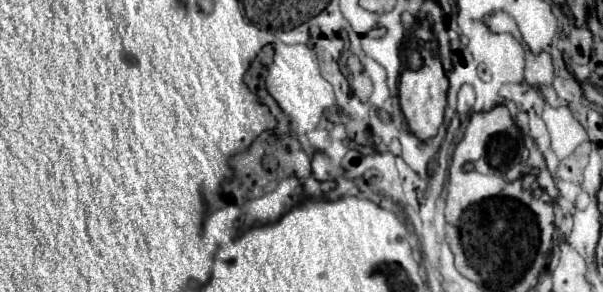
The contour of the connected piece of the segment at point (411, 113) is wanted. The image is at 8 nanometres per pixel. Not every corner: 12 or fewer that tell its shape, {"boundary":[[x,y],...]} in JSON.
{"boundary":[[425,20],[415,38],[425,40],[425,66],[401,74],[399,102],[419,142],[443,124],[447,76],[433,50]]}

